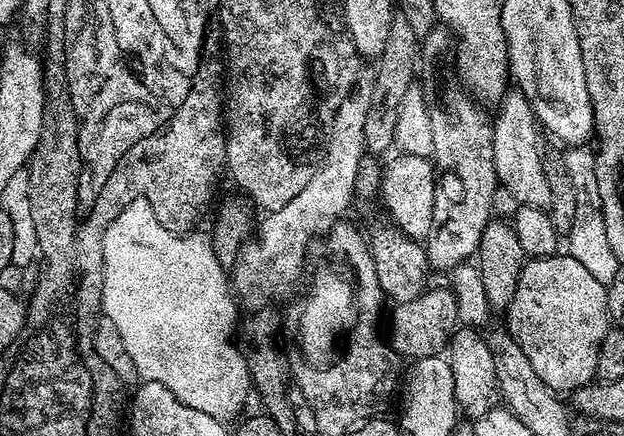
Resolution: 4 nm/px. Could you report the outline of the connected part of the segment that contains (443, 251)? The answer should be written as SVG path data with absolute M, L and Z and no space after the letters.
M446 29L431 31L420 43L420 59L425 64L420 71L420 86L428 105L428 117L432 117L432 159L441 172L434 180L432 226L424 240L426 260L434 269L459 267L477 252L484 229L492 218L493 194L500 185L494 164L491 116L482 112L485 111L483 104L461 82L446 83L441 69L434 64L441 61L449 47L451 50L452 36Z

